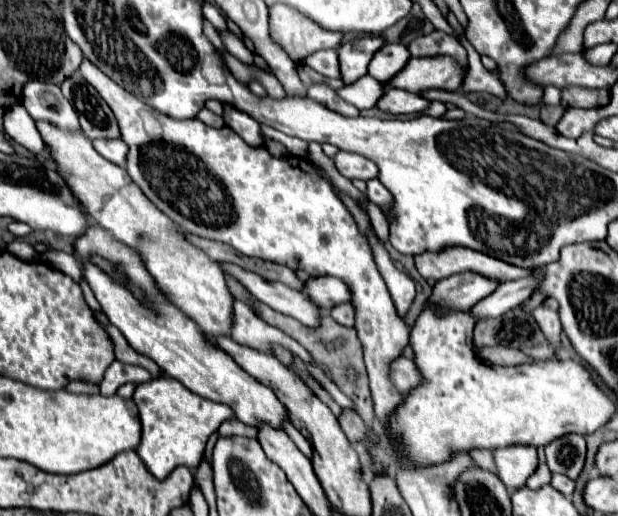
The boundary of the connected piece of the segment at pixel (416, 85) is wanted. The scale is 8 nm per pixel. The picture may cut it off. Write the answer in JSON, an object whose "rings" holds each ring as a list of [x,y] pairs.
{"rings":[[[451,56],[411,58],[407,68],[389,82],[389,88],[403,88],[421,94],[429,88],[457,90],[465,78],[465,68]]]}

